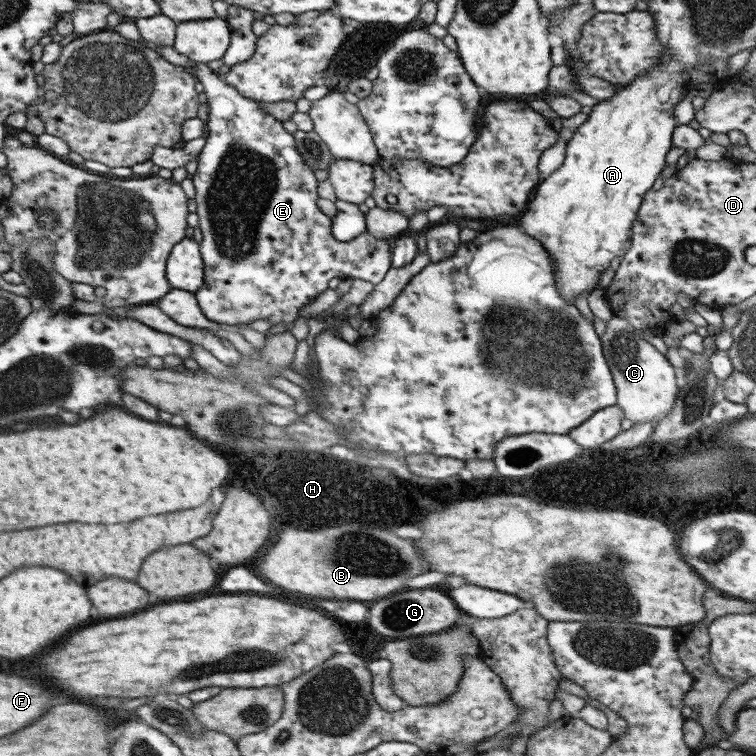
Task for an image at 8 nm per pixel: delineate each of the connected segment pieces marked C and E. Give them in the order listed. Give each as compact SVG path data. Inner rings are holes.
M615 315L607 320L600 343L615 386L616 405L623 411L624 418L633 424L658 422L671 410L675 397L679 394L673 366L637 332L625 327L623 318Z
M192 61L189 72L203 86L203 92L206 96L206 104L208 105L208 117L205 123L205 142L203 148L197 156L196 171L192 174L192 185L194 186L193 201L196 204L195 213L198 216L198 226L201 230L201 242L199 242L199 253L203 262L203 284L194 293L197 306L201 310L201 314L207 321L220 324L248 324L255 320L267 320L271 325L290 324L299 317L299 311L308 302L318 294L321 294L326 288L327 283L332 278L342 279L358 279L369 282L374 286L379 284L385 277L387 271L391 268L391 243L386 240L377 240L373 238L367 230L363 231L359 236L352 238L347 243L341 243L333 238L331 234L331 221L329 216L321 213L315 201L317 200L316 178L314 171L311 170L301 158L299 152L296 152L296 144L291 134L287 133L281 122L269 116L260 105L254 100L249 100L241 96L232 86L229 86L221 77L214 73L206 64Z

